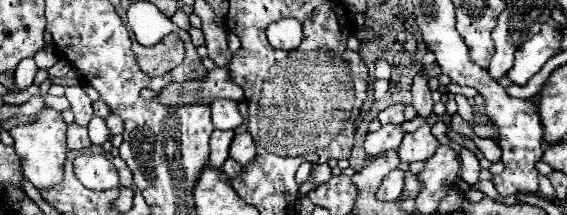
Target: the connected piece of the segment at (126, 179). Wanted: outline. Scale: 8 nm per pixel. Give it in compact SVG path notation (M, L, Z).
M120 157L112 160L109 158L113 164L115 164L115 168L117 168L117 172L119 172L119 178L121 178L121 186L133 186L133 176L131 176L131 170L127 168L127 164L123 164L123 160Z

